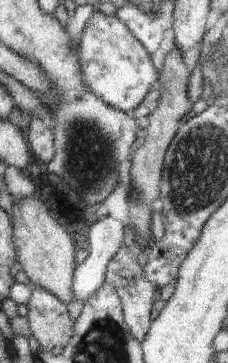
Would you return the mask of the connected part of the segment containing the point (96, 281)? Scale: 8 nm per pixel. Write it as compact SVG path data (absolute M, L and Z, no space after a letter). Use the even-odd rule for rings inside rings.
M114 217L98 220L89 230L88 257L74 270L74 300L85 302L106 281L110 258L122 247L126 226Z

